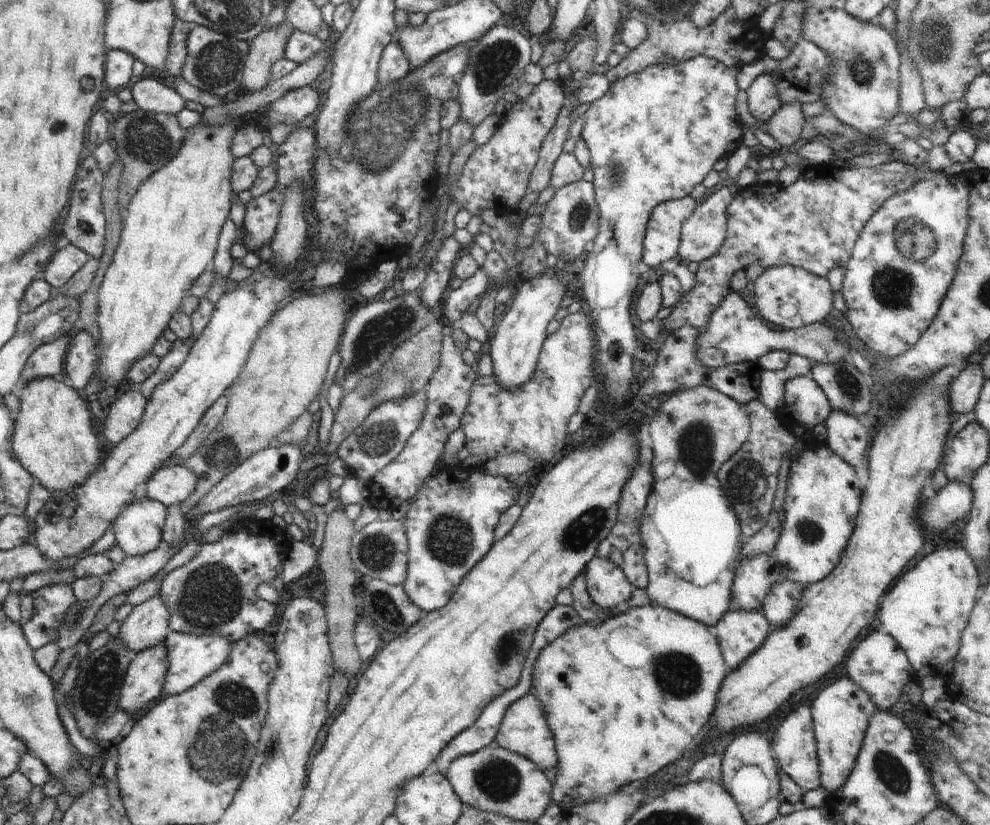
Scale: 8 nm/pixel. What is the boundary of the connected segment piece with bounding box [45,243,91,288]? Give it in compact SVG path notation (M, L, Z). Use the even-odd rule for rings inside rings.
M72 243L60 250L56 249L49 264L45 267L45 281L51 287L60 288L90 259L91 256Z

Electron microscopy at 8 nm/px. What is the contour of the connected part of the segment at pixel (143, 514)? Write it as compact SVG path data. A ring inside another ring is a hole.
M148 496L135 498L113 521L114 536L128 557L148 554L160 546L167 507Z

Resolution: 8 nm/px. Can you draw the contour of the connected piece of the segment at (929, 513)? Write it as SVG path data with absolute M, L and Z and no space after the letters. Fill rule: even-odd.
M950 482L938 491L936 496L923 499L918 508L918 518L923 526L932 530L946 530L956 520L963 519L972 510L974 494L970 486L960 482Z

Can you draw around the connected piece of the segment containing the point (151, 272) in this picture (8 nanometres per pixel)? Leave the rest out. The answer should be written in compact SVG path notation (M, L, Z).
M204 120L188 129L186 129L186 136L178 148L178 154L164 166L164 168L159 168L150 174L150 176L140 184L138 192L130 200L128 208L126 208L126 216L123 219L122 232L120 242L116 250L114 251L113 257L111 258L111 263L106 269L104 280L100 285L98 291L98 326L100 328L100 342L97 344L97 358L96 360L96 372L94 373L94 378L86 386L86 394L96 394L105 390L107 387L114 389L117 387L122 380L126 379L126 372L128 368L134 364L134 361L140 360L140 357L146 356L150 353L152 347L155 346L156 340L163 335L164 330L167 329L172 318L172 314L180 308L184 296L188 295L190 287L194 284L194 281L206 271L213 270L213 258L217 248L218 236L220 236L220 230L222 225L229 218L231 209L231 198L234 190L231 186L231 174L232 167L234 164L234 156L232 156L232 138L236 134L236 127L231 124L231 122L226 122L222 126L210 126L210 124L204 124Z

